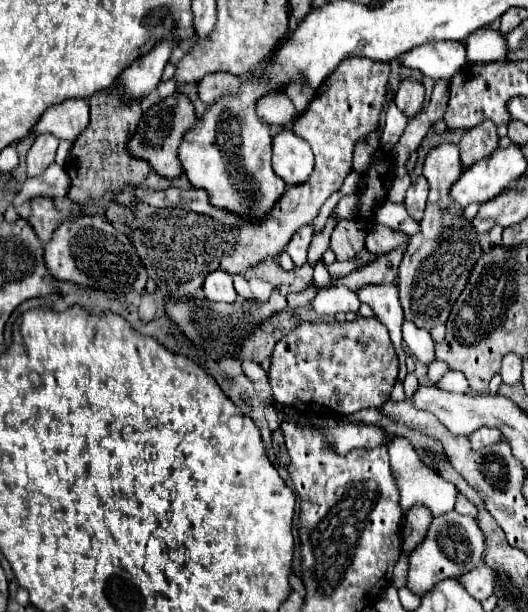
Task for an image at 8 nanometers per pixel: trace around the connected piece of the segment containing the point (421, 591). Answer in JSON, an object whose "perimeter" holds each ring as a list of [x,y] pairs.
{"perimeter":[[[456,510],[438,514],[432,518],[430,528],[426,532],[426,540],[418,544],[418,548],[410,554],[410,570],[406,588],[418,596],[424,596],[434,588],[436,582],[446,578],[456,578],[470,572],[484,554],[484,536],[478,528],[478,522],[472,516],[458,514]]]}

